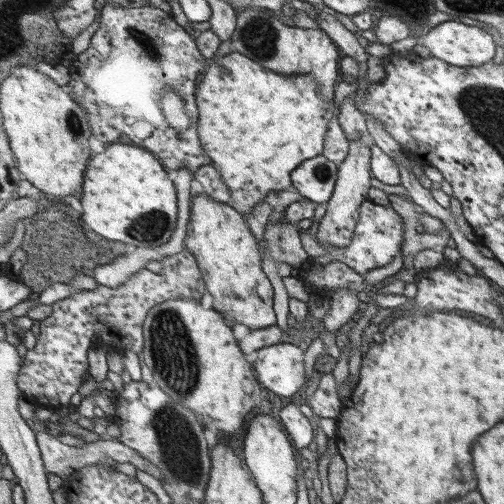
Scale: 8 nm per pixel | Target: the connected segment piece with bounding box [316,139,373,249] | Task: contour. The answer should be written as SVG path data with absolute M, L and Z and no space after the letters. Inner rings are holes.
M368 139L349 140L349 154L339 166L339 180L334 198L328 203L327 213L320 222L319 232L316 240L320 244L333 244L340 248L348 249L350 246L354 229L356 228L360 205L367 200L368 190L370 190L371 176L371 146Z

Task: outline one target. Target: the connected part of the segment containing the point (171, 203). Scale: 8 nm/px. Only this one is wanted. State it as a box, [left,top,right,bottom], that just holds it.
[77,144,180,248]

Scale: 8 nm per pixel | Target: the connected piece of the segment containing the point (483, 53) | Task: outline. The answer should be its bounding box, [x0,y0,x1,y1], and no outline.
[417,20,496,67]

